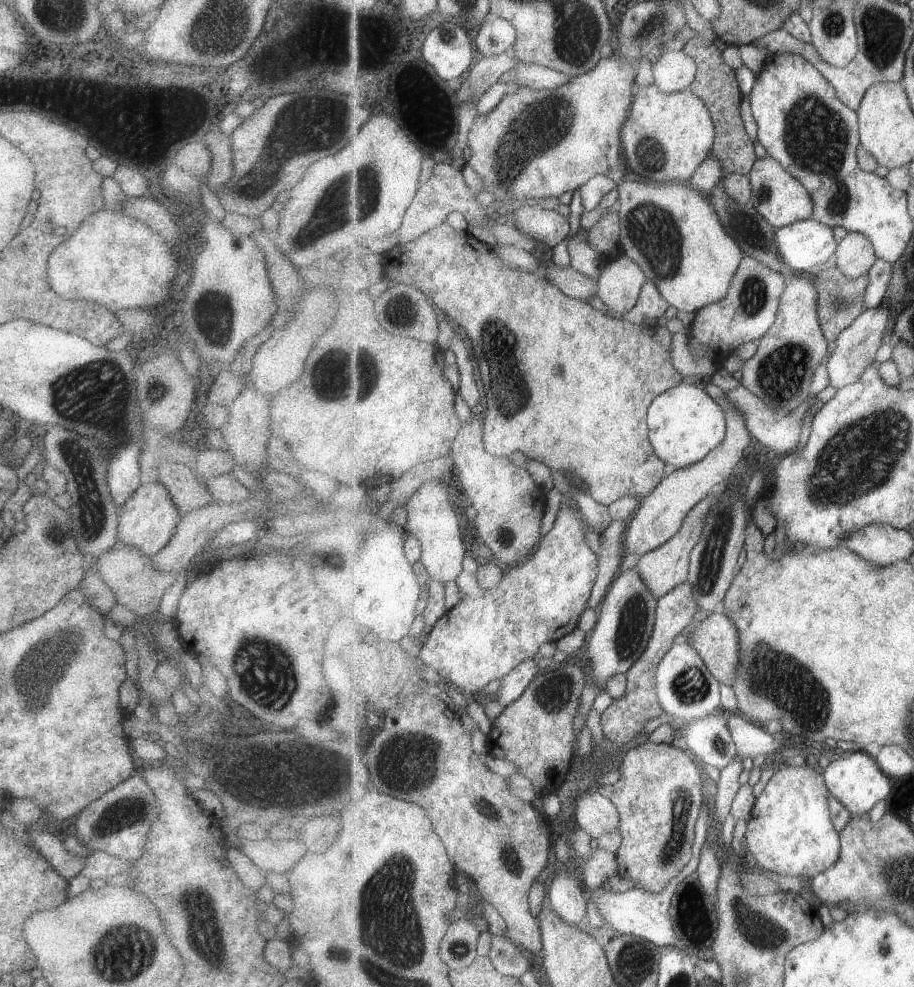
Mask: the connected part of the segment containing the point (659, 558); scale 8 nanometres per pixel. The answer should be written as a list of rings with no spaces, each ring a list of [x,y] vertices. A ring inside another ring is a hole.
[[[707,496],[687,514],[681,530],[668,540],[663,546],[645,553],[637,561],[637,572],[641,572],[641,580],[645,580],[645,584],[649,584],[649,588],[653,590],[653,594],[657,598],[667,596],[669,592],[673,592],[677,587],[681,587],[689,580],[689,567],[692,558],[693,549],[701,540],[704,534],[705,520],[709,518],[709,512],[713,510],[713,504],[717,504],[717,496]]]

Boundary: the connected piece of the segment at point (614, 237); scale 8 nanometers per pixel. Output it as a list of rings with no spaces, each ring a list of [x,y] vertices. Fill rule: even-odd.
[[[617,205],[610,208],[607,214],[595,223],[588,233],[588,245],[590,250],[599,254],[600,260],[606,265],[622,256],[623,248],[619,242],[619,212]]]

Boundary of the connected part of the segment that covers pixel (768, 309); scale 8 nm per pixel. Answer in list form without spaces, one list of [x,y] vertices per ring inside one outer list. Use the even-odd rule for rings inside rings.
[[[746,256],[737,270],[728,295],[715,304],[705,305],[705,308],[695,313],[691,334],[687,335],[691,352],[699,358],[717,356],[722,361],[743,344],[759,342],[776,323],[787,279],[783,273],[761,264],[760,260]]]

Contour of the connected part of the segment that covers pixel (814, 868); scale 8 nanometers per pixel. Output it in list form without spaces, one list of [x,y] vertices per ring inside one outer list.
[[[786,765],[786,767],[779,768],[776,770],[773,776],[770,778],[762,793],[756,799],[755,806],[753,807],[753,812],[751,812],[750,818],[747,820],[746,833],[743,837],[743,841],[747,844],[748,849],[751,852],[751,857],[761,868],[774,872],[779,875],[790,875],[790,876],[805,876],[810,879],[815,878],[815,876],[820,875],[821,872],[829,870],[833,864],[837,864],[840,859],[840,833],[835,830],[833,822],[831,822],[831,816],[829,816],[829,802],[827,802],[827,797],[832,796],[829,786],[825,780],[823,772],[817,772],[811,767],[801,766],[791,766]]]

